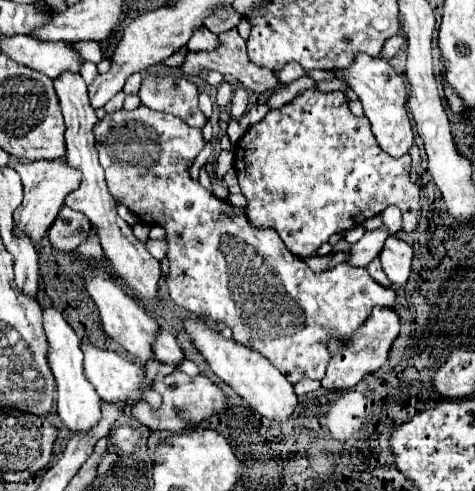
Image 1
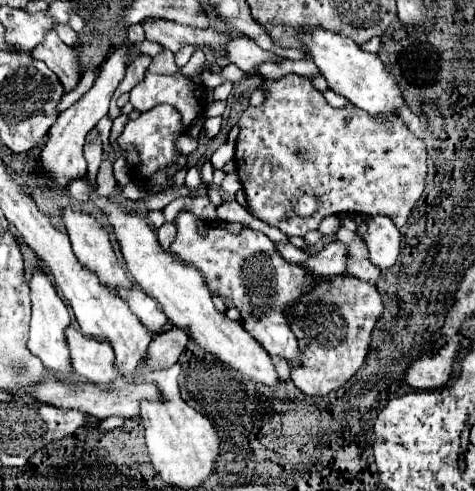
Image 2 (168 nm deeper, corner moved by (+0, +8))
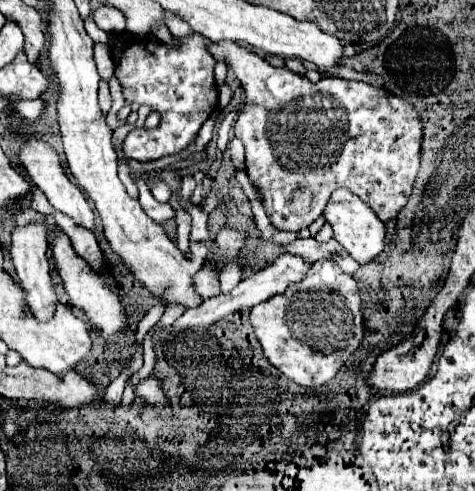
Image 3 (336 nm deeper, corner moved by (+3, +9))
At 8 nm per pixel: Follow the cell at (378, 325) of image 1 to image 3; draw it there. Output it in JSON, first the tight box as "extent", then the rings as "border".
{"extent":[250,261,364,389],"border":[[[316,261],[298,285],[290,285],[286,293],[274,295],[270,301],[264,301],[250,309],[250,321],[254,333],[264,349],[268,361],[294,383],[314,389],[328,383],[348,361],[348,357],[358,349],[364,333],[364,299],[356,279],[342,269],[334,261]]]}

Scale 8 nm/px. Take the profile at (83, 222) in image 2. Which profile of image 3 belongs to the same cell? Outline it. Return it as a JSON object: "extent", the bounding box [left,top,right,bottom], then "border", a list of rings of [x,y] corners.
{"extent":[20,141,96,231],"border":[[[30,141],[26,147],[20,149],[20,161],[22,161],[22,165],[26,167],[28,175],[34,179],[36,187],[46,195],[48,203],[50,203],[56,211],[68,215],[76,225],[80,225],[80,227],[84,227],[84,229],[88,229],[88,231],[96,231],[96,225],[94,225],[96,217],[94,217],[94,211],[92,211],[90,203],[86,201],[84,193],[82,193],[82,191],[70,181],[70,177],[64,173],[62,161],[58,159],[56,151],[54,151],[50,145],[46,145],[46,143],[42,143],[42,141]]]}

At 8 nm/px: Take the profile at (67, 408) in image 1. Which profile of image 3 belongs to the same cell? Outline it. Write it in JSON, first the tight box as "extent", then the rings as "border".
{"extent":[10,225,58,323],"border":[[[26,225],[24,229],[14,227],[10,255],[14,261],[16,275],[18,275],[18,285],[22,287],[22,291],[26,295],[26,303],[30,305],[32,315],[42,323],[46,323],[54,317],[56,305],[58,305],[58,297],[52,289],[52,277],[50,277],[50,265],[48,265],[46,251],[48,251],[46,229],[42,229],[42,225]]]}

